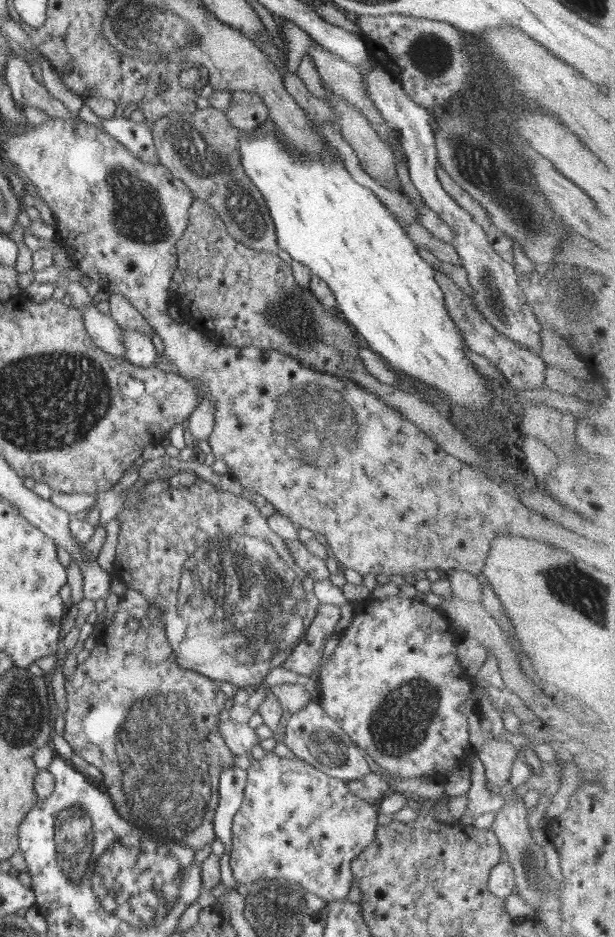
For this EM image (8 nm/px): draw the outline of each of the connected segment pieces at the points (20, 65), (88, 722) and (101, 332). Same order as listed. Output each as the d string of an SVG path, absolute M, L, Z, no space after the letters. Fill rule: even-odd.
M16 54L9 55L5 76L13 99L20 107L38 107L56 120L83 121L78 114L71 113L63 102L52 96L44 84L34 78L29 64Z
M128 588L122 594L119 602L118 609L116 610L112 623L106 626L100 634L97 633L95 647L91 650L88 660L84 664L79 664L74 670L71 679L64 682L66 691L66 704L67 710L65 714L65 733L63 737L66 739L66 744L70 745L74 754L81 756L86 764L94 765L94 769L98 768L102 771L104 779L101 782L95 782L96 786L109 796L113 803L115 812L122 818L128 820L130 824L134 824L134 828L142 828L142 832L150 832L150 836L169 838L174 843L186 844L186 847L192 848L197 851L204 848L206 844L211 844L215 838L213 829L213 818L215 816L216 808L219 804L219 772L223 768L234 767L235 755L225 746L223 738L219 736L218 723L220 723L219 714L224 708L227 695L222 692L220 688L220 681L210 680L206 676L198 676L196 672L190 672L189 669L184 669L177 663L177 656L174 656L174 651L168 643L165 634L164 621L160 620L158 624L150 624L146 613L148 607L154 605L148 598L144 598L140 592ZM134 618L138 620L138 628L136 630L128 630L128 620Z
M95 306L80 310L84 325L94 343L112 358L125 358L123 329L109 316L103 315Z

